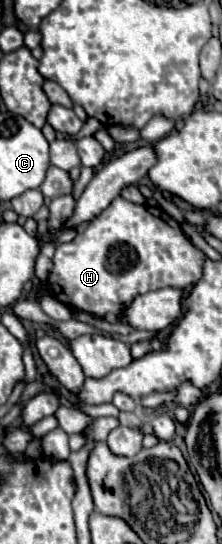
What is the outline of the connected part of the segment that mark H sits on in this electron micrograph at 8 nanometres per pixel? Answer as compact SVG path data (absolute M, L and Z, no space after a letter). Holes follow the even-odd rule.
M118 196L110 202L106 212L100 212L94 220L90 220L90 224L82 232L78 232L72 242L56 246L54 268L48 276L48 290L58 302L70 308L78 308L100 318L104 318L106 314L118 316L124 304L128 304L138 294L146 294L150 290L166 286L184 288L196 284L198 278L202 276L202 262L204 254L186 238L180 224L170 214L166 214L156 206L132 204L122 196ZM130 252L136 252L138 258L138 262L132 268L130 268Z

